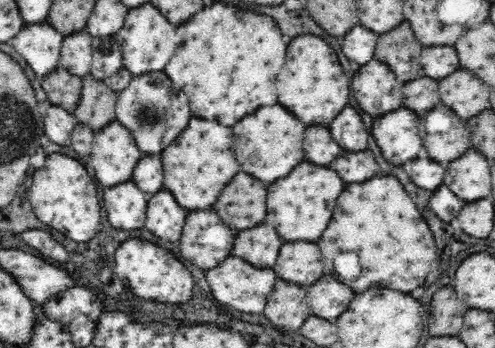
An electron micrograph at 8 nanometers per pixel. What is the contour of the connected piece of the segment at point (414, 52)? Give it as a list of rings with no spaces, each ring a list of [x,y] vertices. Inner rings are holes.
[[[400,23],[394,31],[377,37],[376,57],[378,61],[390,65],[398,81],[412,81],[420,77],[422,65],[418,63],[420,43],[414,37],[410,23]]]

